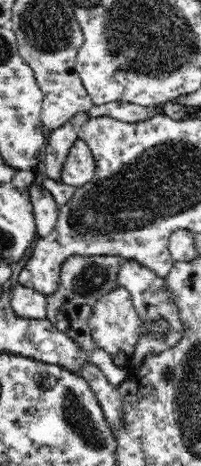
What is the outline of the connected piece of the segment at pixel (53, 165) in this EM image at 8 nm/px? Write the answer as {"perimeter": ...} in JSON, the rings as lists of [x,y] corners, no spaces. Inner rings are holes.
{"perimeter":[[[81,112],[77,117],[71,118],[63,126],[50,132],[45,146],[45,176],[55,181],[62,182],[62,170],[71,146],[78,139],[82,124],[91,120],[89,112]]]}

